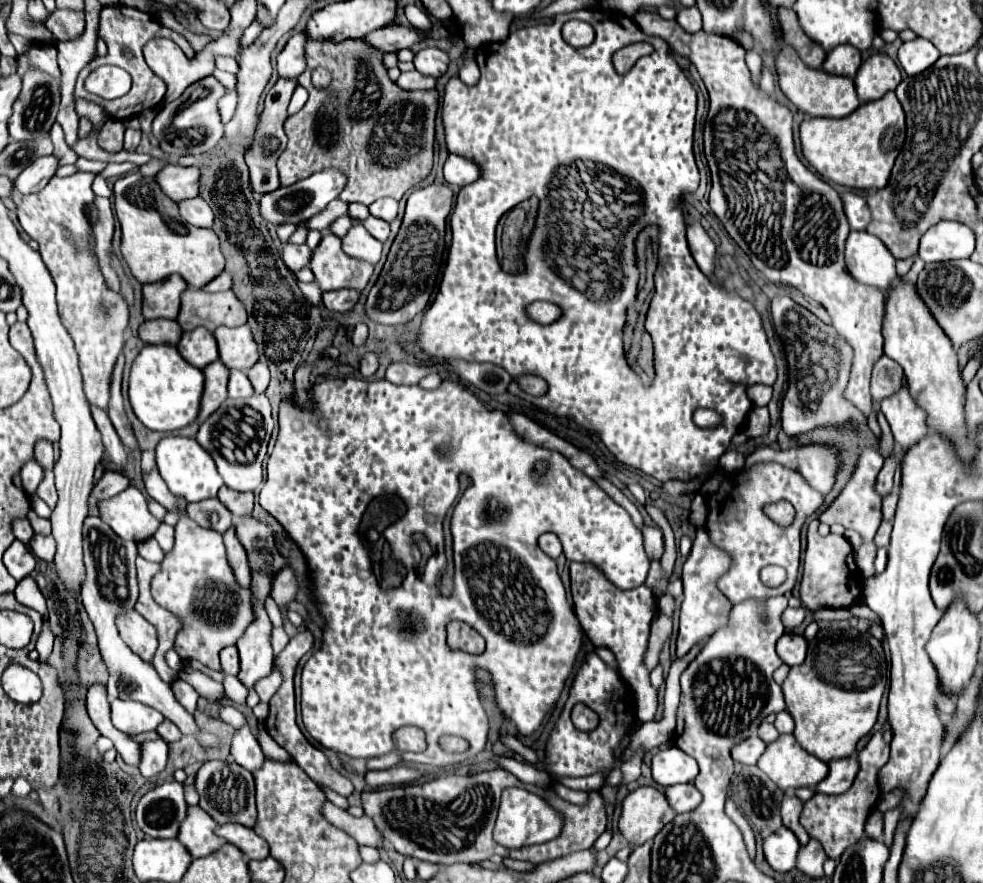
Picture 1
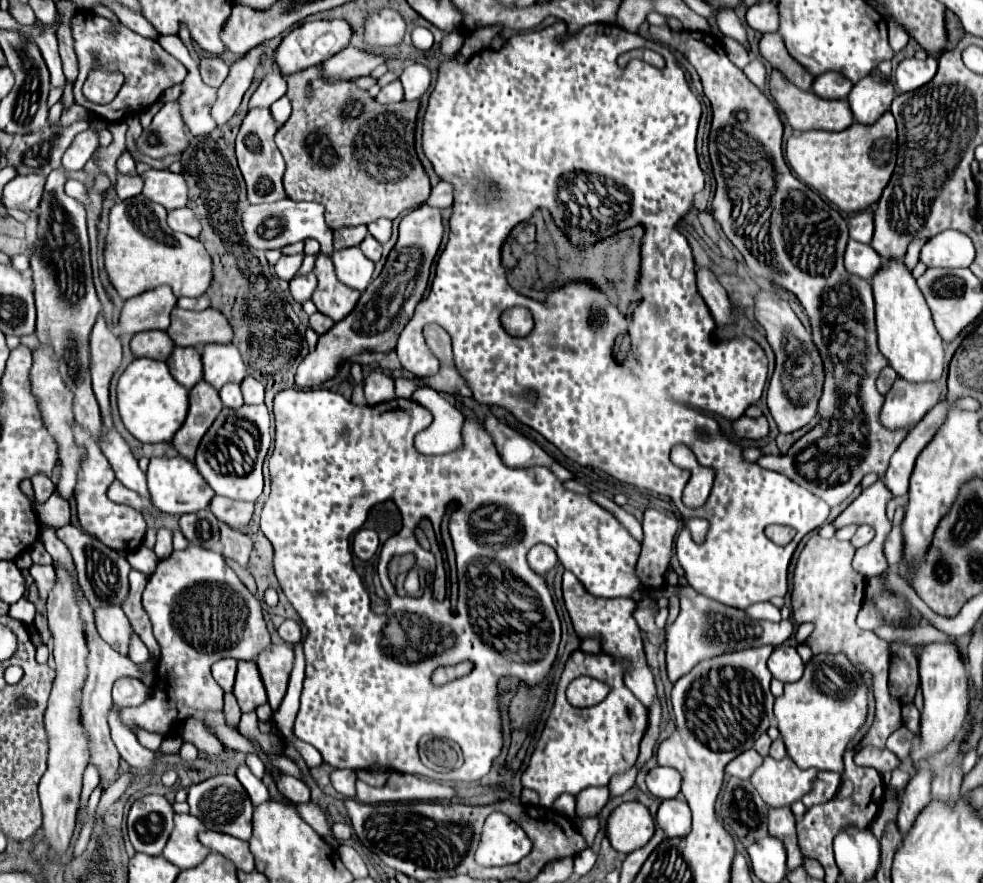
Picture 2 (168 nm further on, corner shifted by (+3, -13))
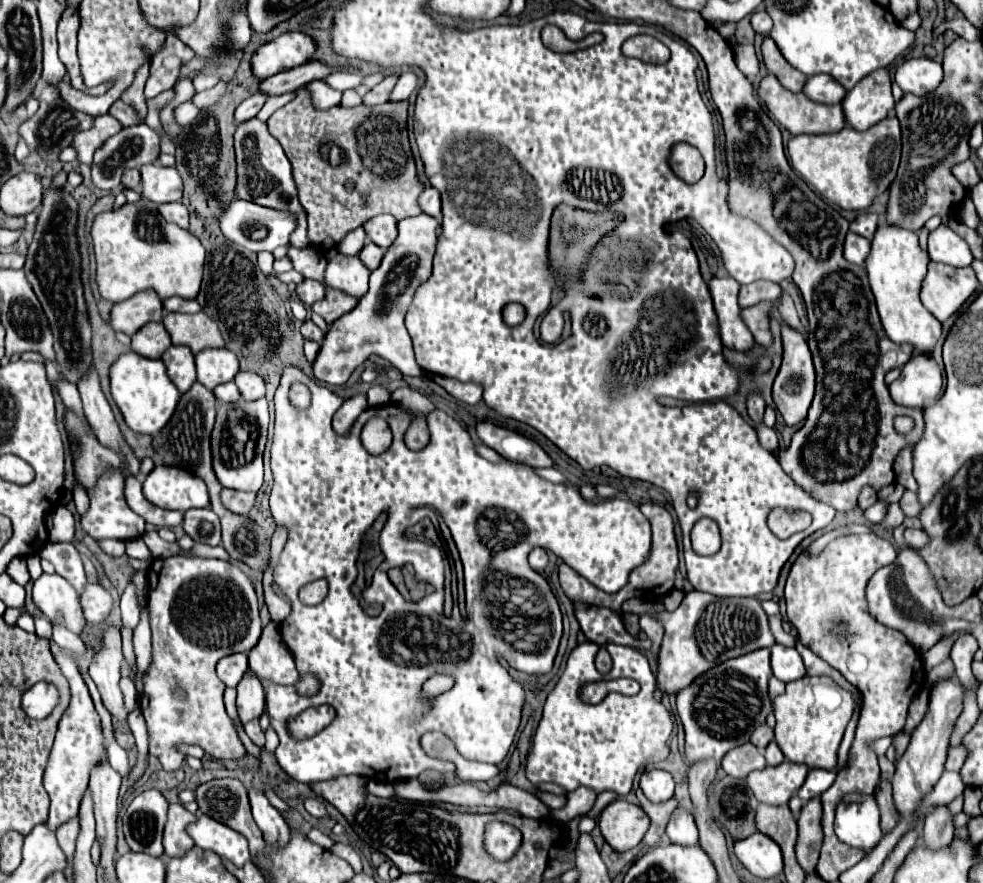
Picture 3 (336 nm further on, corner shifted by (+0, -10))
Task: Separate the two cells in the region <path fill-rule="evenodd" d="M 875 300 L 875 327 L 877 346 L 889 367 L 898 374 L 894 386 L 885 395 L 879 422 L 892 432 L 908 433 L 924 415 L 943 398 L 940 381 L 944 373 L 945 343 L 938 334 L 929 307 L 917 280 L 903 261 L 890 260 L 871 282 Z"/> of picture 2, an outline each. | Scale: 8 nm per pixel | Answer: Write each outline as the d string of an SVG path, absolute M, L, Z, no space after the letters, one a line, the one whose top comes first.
M890 260L871 282L875 300L875 327L877 328L877 346L883 357L887 359L889 367L898 374L898 378L905 379L907 383L939 383L944 373L945 343L938 334L929 307L922 295L917 280L912 272L908 271L903 261Z
M897 378L885 395L879 422L892 432L908 433L943 398L940 383L907 383Z

